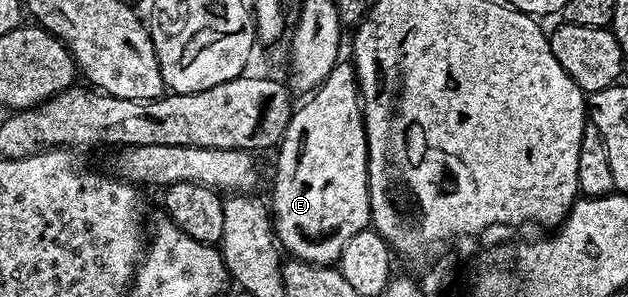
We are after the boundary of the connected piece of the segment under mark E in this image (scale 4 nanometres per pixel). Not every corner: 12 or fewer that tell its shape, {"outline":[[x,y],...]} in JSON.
{"outline":[[353,62],[276,148],[281,250],[337,264],[371,226]]}

